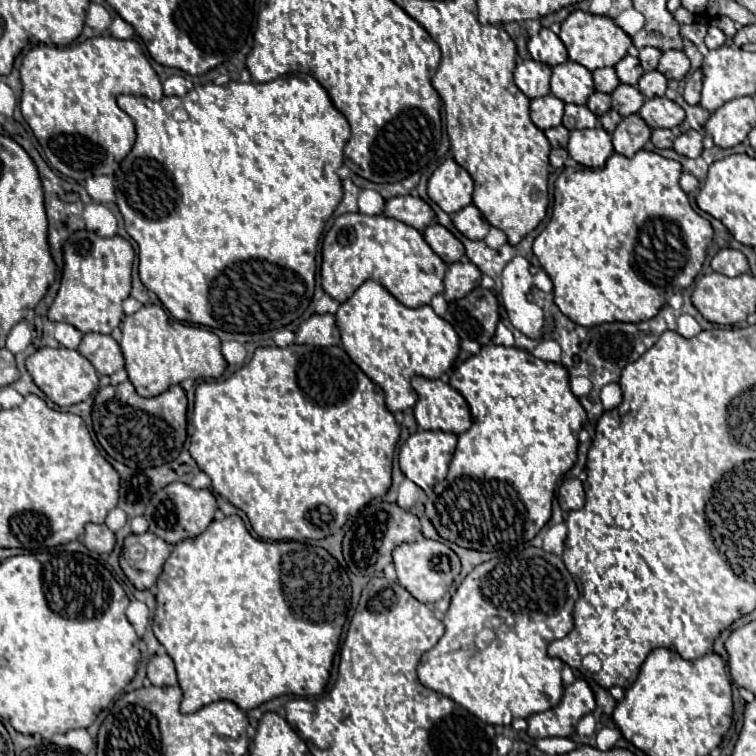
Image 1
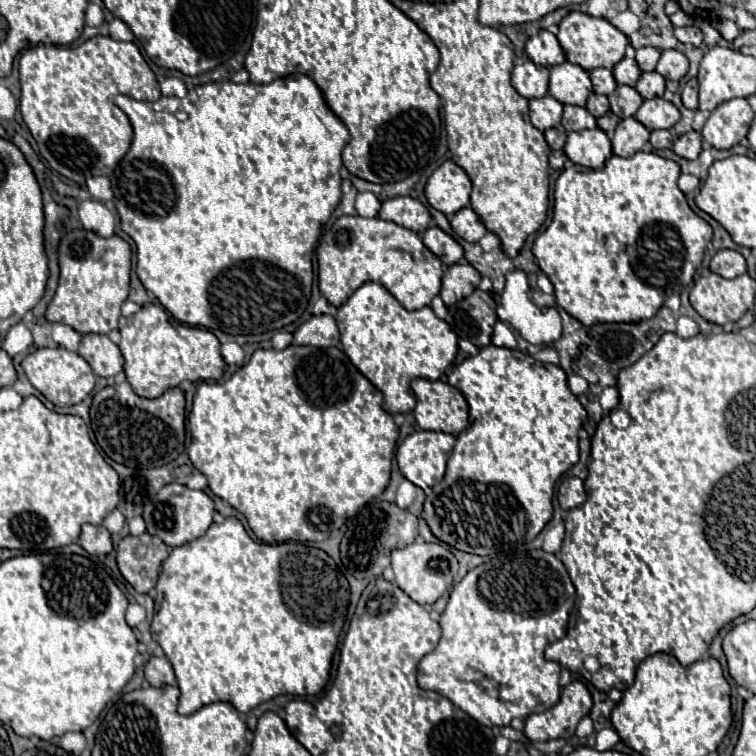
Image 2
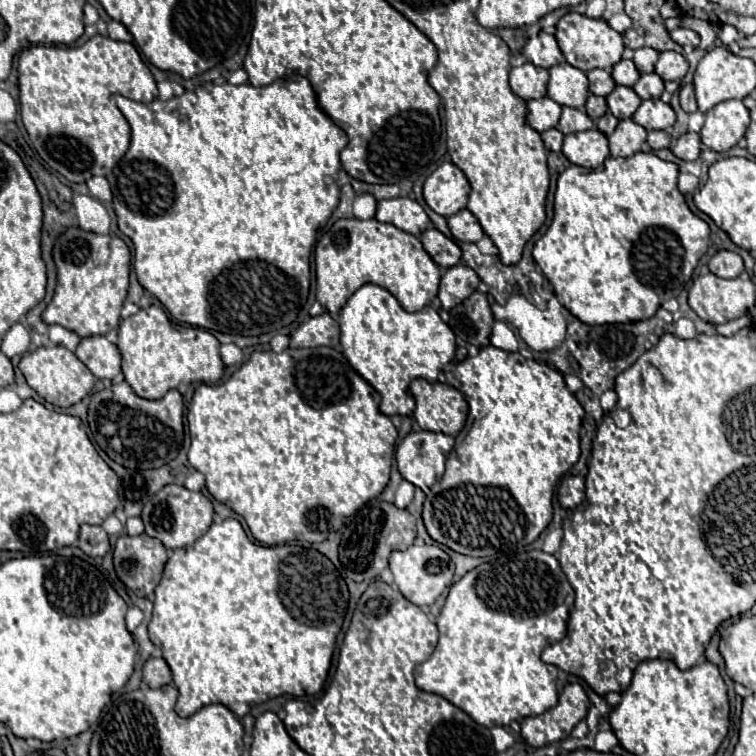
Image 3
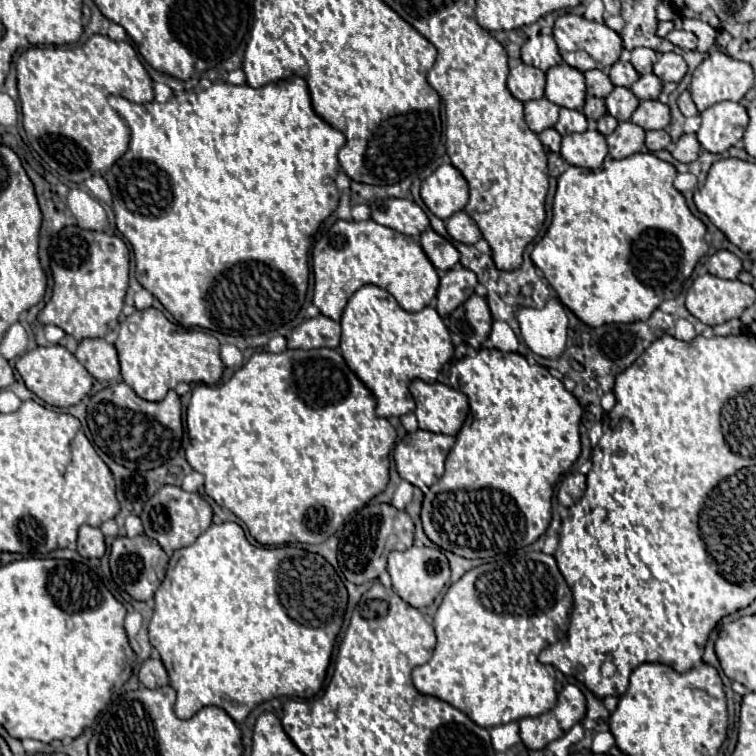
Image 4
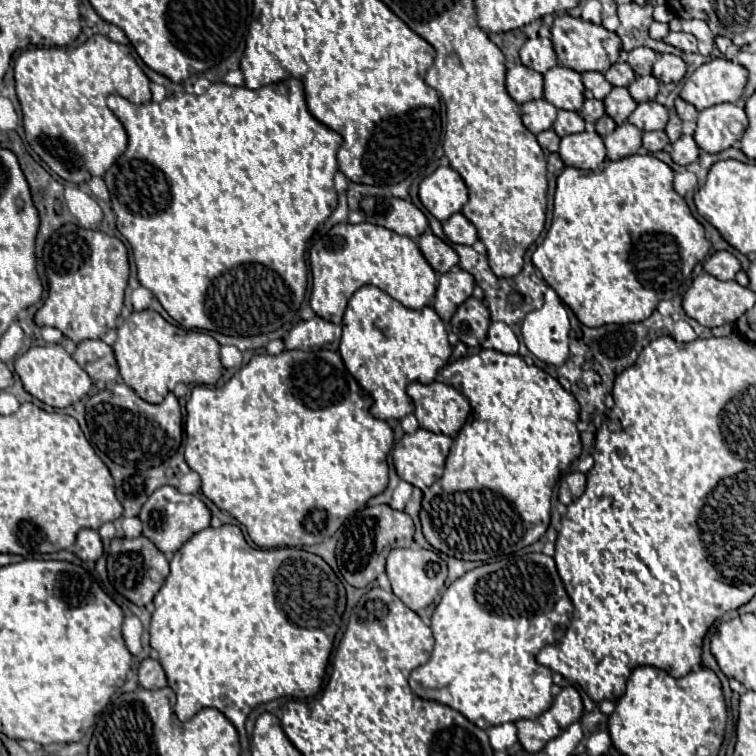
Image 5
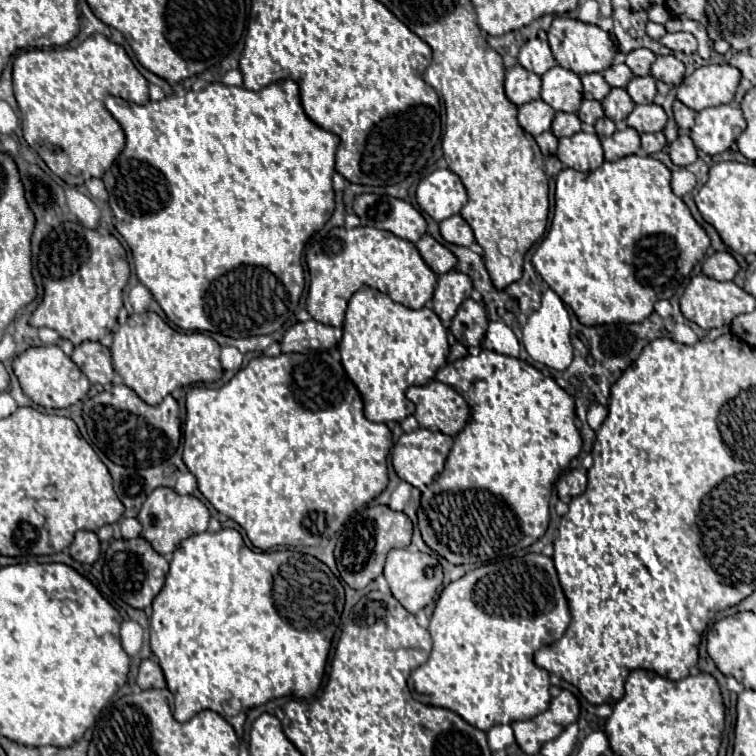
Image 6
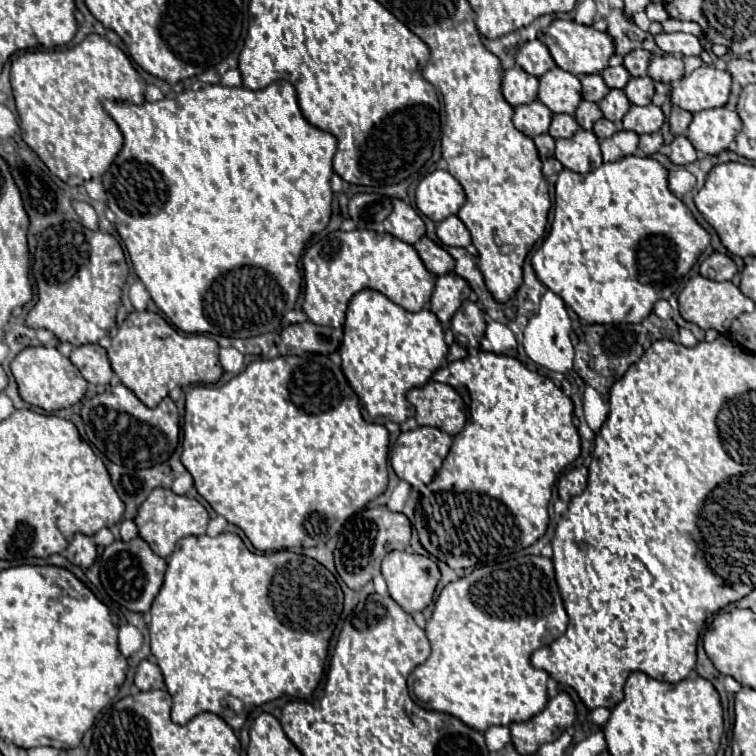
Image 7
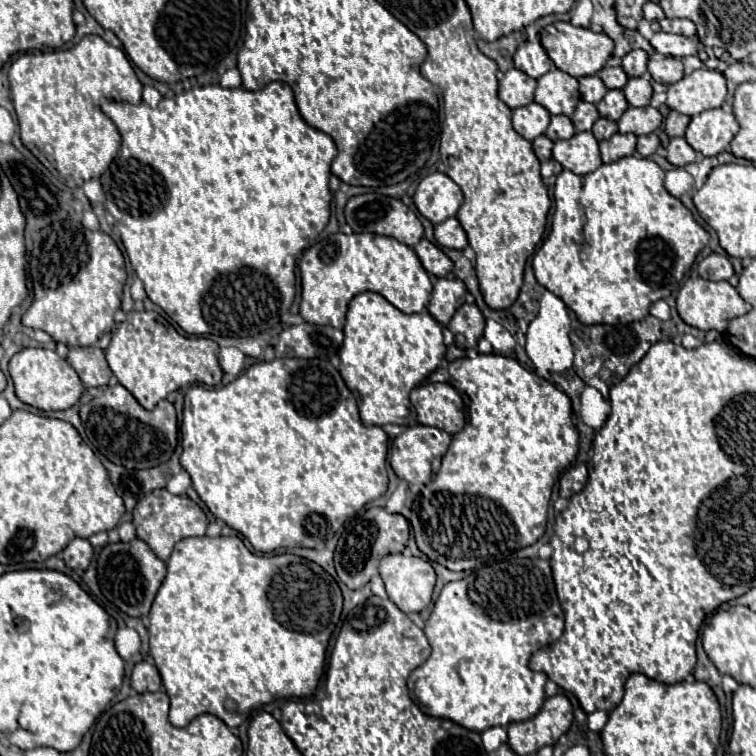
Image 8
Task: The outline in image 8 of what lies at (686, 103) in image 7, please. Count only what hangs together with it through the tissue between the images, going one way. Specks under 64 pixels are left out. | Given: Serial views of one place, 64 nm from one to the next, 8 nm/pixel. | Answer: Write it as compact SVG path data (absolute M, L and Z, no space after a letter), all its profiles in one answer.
M694 70L668 86L668 108L694 116L708 108L720 108L726 100L726 76L718 70Z

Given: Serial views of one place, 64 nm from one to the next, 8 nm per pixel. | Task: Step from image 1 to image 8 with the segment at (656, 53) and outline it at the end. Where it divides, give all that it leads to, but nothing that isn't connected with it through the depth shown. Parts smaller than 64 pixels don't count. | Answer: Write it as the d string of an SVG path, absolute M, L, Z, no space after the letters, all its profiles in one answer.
M630 50L624 58L622 58L622 68L626 70L626 74L632 76L644 76L646 74L646 64L648 64L648 54L644 50Z

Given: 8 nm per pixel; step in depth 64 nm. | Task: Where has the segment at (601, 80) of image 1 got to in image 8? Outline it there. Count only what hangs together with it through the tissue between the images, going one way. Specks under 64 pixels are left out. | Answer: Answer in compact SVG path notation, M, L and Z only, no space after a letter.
M582 76L578 78L580 82L580 94L582 94L582 100L586 102L600 102L604 98L604 94L608 92L608 88L604 86L604 82L598 78L598 76Z

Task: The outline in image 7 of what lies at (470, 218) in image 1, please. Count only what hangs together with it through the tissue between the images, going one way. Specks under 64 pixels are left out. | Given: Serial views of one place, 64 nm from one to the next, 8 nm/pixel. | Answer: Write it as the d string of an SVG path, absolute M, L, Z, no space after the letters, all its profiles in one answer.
M450 216L444 222L440 222L436 226L436 234L446 246L462 246L462 248L466 248L472 242L468 228L464 226L464 222L458 216Z

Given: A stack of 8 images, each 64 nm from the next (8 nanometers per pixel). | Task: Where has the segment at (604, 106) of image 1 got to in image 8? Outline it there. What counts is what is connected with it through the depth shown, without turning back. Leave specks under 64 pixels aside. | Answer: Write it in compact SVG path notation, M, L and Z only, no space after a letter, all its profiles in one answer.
M584 100L576 106L576 110L574 110L574 114L572 114L572 122L574 122L574 126L576 126L578 132L582 132L582 130L592 130L592 126L594 126L594 122L596 122L598 118L600 118L600 114L598 114L596 106L590 104L590 102L584 102Z

